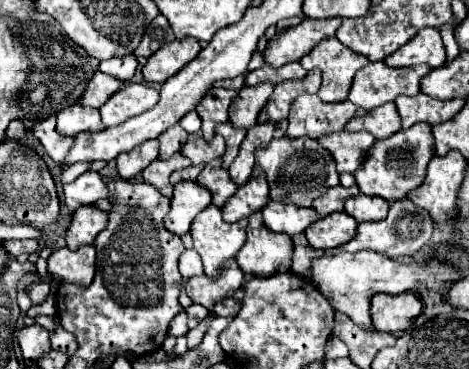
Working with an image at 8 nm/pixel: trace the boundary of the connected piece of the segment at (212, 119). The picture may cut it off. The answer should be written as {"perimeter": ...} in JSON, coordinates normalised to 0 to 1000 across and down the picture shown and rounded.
{"perimeter":[[[448,238],[439,260],[426,271],[418,287],[418,304],[431,320],[431,363],[439,379],[456,369],[461,336],[486,331],[486,293],[495,266],[503,260],[499,244],[478,244],[478,238]]]}

